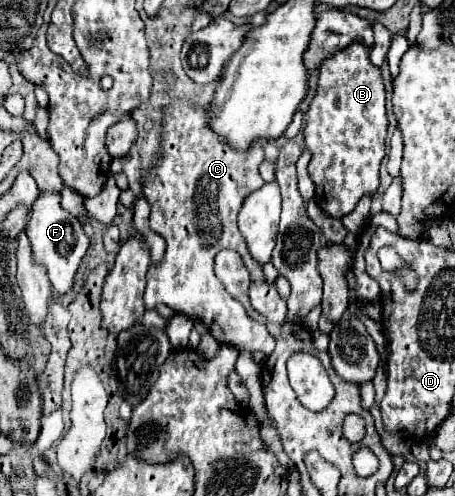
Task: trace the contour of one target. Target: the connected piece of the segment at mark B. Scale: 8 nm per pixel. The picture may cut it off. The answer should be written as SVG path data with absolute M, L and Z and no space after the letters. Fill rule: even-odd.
M350 43L320 67L318 93L306 115L304 139L312 151L308 171L316 185L316 199L330 217L342 219L362 195L376 193L380 185L378 169L386 155L388 127L384 95L382 73L370 63L368 47L362 43Z

